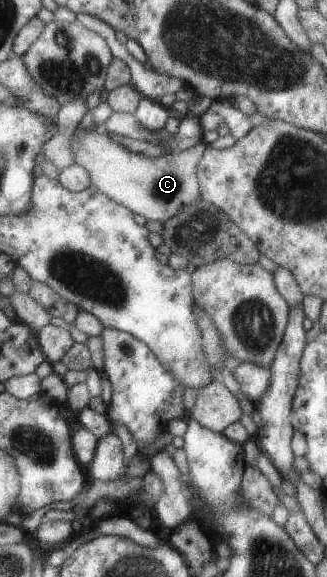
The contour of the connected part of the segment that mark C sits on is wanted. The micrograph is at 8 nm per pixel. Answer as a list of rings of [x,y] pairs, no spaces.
[[[99,126],[84,136],[75,134],[71,141],[75,164],[91,172],[94,186],[116,202],[127,206],[133,213],[144,216],[146,220],[159,220],[162,223],[180,214],[188,205],[202,200],[199,164],[210,146],[212,144],[201,140],[181,154],[170,153],[150,158],[129,151]]]

